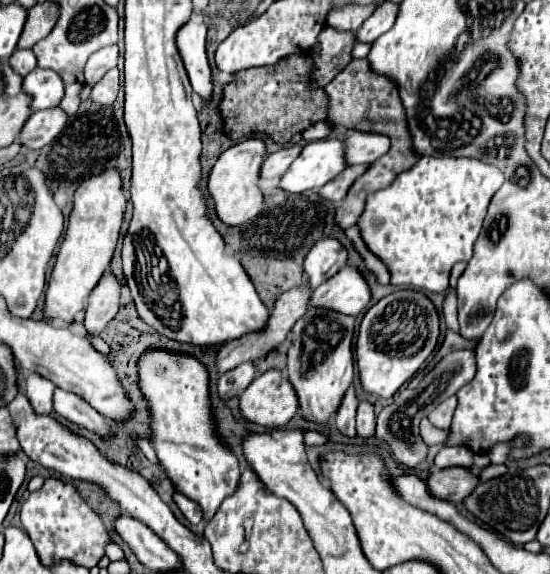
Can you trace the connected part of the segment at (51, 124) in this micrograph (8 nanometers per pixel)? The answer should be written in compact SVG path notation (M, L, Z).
M58 107L48 109L48 111L36 111L24 123L18 141L20 141L20 145L24 145L28 149L42 149L52 139L58 137L58 133L64 129L66 121L68 121L66 113Z

